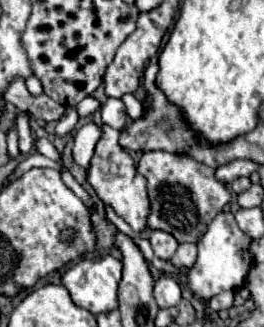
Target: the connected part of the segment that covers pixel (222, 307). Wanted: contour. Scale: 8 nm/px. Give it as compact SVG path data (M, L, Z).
M224 291L224 293L216 295L216 297L212 297L210 307L214 311L226 311L226 309L230 309L234 305L234 295L236 295L234 291Z

